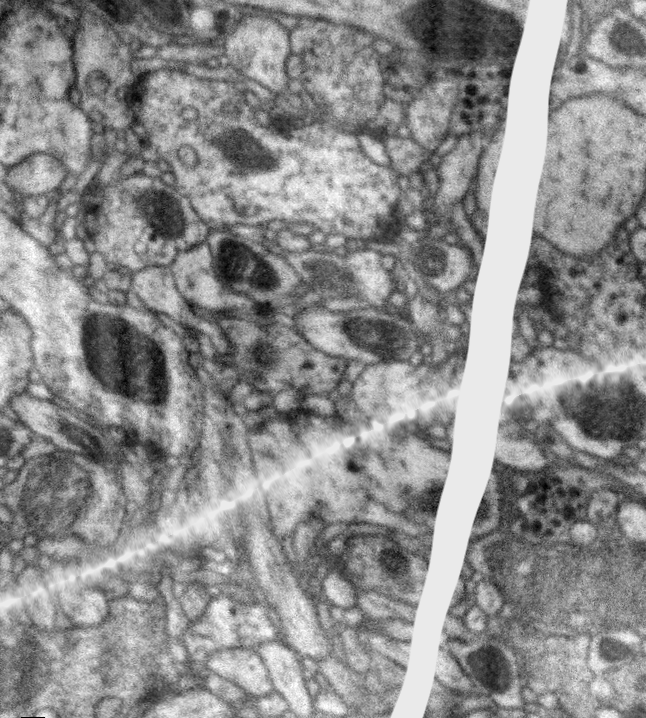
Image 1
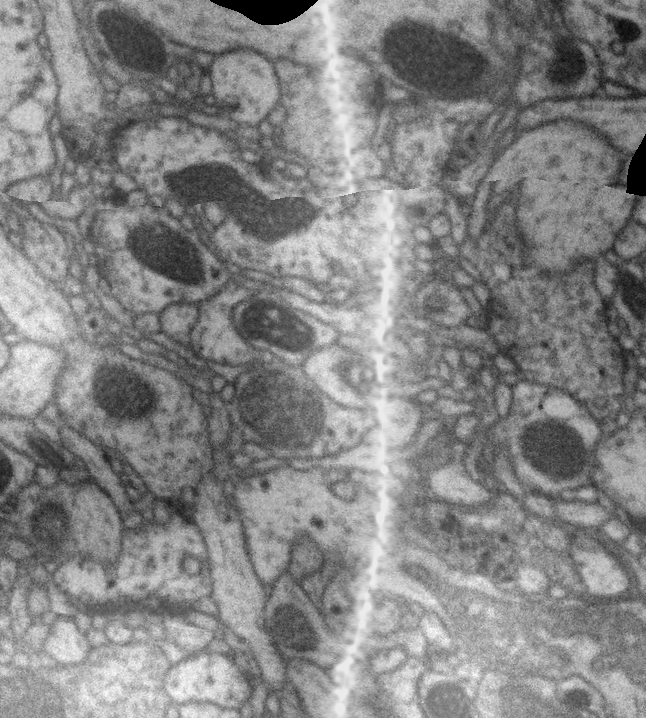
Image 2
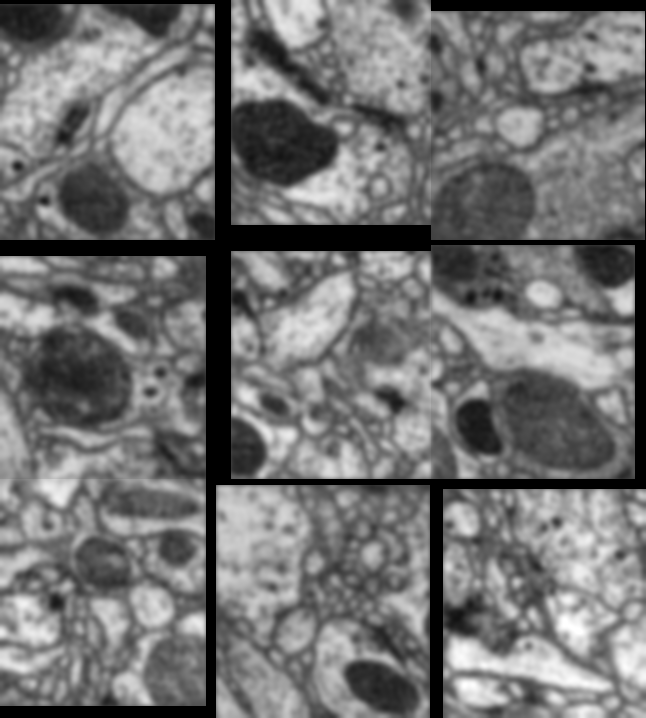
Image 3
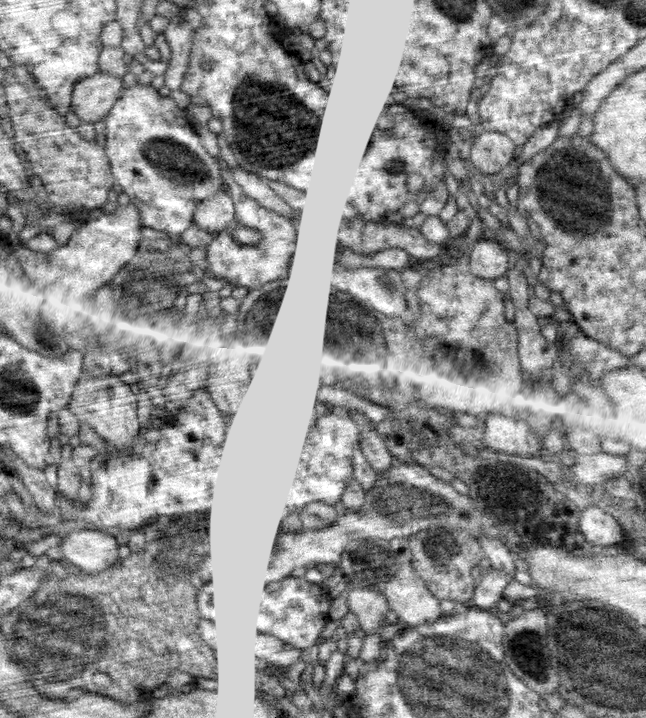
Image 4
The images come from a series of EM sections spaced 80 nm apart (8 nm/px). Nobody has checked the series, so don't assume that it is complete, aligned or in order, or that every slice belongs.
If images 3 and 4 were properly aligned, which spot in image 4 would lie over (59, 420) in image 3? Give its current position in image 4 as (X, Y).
(343, 384)

